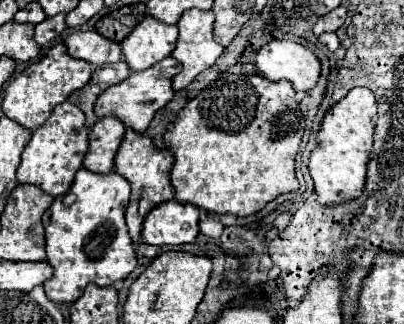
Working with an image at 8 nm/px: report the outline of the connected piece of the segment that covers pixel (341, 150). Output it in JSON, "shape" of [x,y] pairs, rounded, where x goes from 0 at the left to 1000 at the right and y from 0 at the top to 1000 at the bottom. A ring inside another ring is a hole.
{"shape":[[[871,275],[842,318],[832,318],[802,361],[782,423],[782,460],[767,478],[767,540],[792,633],[842,633],[896,602],[906,565],[906,509],[921,466],[921,410],[931,392],[931,306],[901,275]]]}

